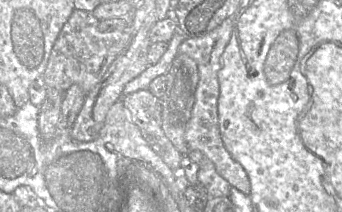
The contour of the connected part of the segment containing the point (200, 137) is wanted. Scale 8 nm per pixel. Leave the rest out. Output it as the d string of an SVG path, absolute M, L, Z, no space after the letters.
M226 18L218 27L208 34L186 39L180 46L178 53L186 54L194 59L198 66L199 83L196 91L196 101L193 106L190 121L185 132L185 139L189 150L200 150L215 165L217 172L225 178L229 184L242 193L251 196L251 182L245 168L230 154L224 145L218 114L218 99L220 94L219 70L221 68L222 55L228 45L233 30L233 18Z

